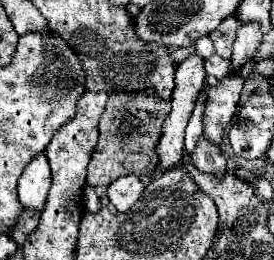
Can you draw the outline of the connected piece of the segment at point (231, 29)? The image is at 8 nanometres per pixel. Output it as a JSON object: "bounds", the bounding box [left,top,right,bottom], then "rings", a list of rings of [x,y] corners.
{"bounds":[209,17,239,59],"rings":[[[229,17],[229,19],[223,19],[221,21],[221,27],[217,31],[209,33],[209,39],[215,45],[215,53],[221,55],[223,59],[229,59],[231,57],[231,45],[235,41],[237,27],[239,27],[237,19],[235,17]]]}

